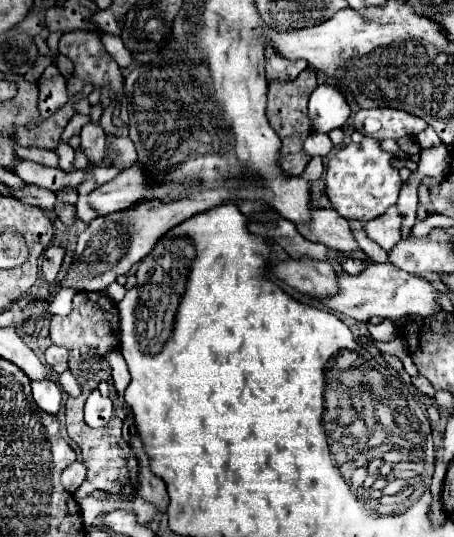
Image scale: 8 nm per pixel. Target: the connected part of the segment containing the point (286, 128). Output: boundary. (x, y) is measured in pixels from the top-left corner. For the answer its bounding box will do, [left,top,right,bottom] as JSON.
[267,68,319,176]

